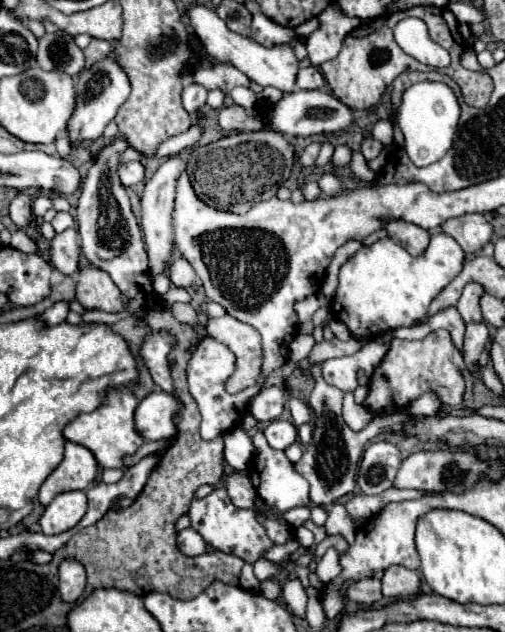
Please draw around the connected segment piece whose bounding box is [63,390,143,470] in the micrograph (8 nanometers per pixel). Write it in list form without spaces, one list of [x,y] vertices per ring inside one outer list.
[[[109,390],[103,406],[89,414],[79,414],[71,424],[65,426],[63,436],[69,442],[81,444],[95,454],[95,460],[101,468],[121,468],[125,470],[125,458],[133,456],[137,448],[143,444],[141,434],[135,428],[135,410],[139,406],[139,398],[129,390]]]

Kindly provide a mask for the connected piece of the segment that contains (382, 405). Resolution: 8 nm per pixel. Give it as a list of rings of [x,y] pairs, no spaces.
[[[435,330],[423,340],[391,340],[389,352],[373,372],[369,382],[369,396],[363,404],[377,414],[391,414],[405,408],[425,390],[433,390],[443,404],[455,408],[461,404],[465,390],[461,368],[465,368],[463,356],[453,346],[451,334],[447,330]]]

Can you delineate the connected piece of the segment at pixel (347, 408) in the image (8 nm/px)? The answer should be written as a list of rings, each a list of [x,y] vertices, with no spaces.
[[[352,392],[345,393],[343,399],[343,420],[345,420],[345,424],[351,430],[355,430],[355,432],[363,430],[375,416],[371,410],[367,410],[361,404],[355,402]]]

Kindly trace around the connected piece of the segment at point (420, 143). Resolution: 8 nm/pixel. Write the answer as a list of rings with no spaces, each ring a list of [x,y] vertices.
[[[417,82],[401,94],[401,106],[393,114],[389,114],[389,120],[397,124],[405,136],[405,148],[407,156],[415,166],[427,166],[443,158],[443,154],[453,144],[453,136],[457,130],[461,106],[455,96],[455,92],[443,84],[443,82]]]

